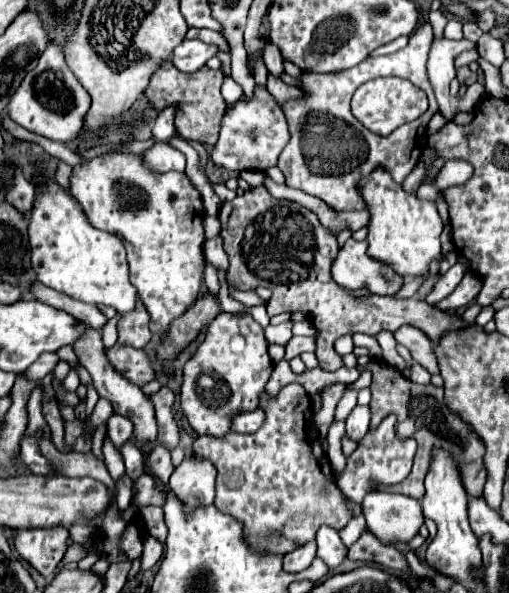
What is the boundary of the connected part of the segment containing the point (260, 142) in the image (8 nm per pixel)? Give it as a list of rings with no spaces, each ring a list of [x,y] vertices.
[[[256,86],[254,98],[250,102],[240,98],[236,106],[226,110],[220,138],[212,150],[212,160],[216,166],[224,166],[226,170],[232,170],[232,172],[264,170],[278,162],[278,156],[288,144],[288,140],[290,140],[290,132],[288,132],[284,112],[278,108],[278,104],[268,94],[266,88]]]

